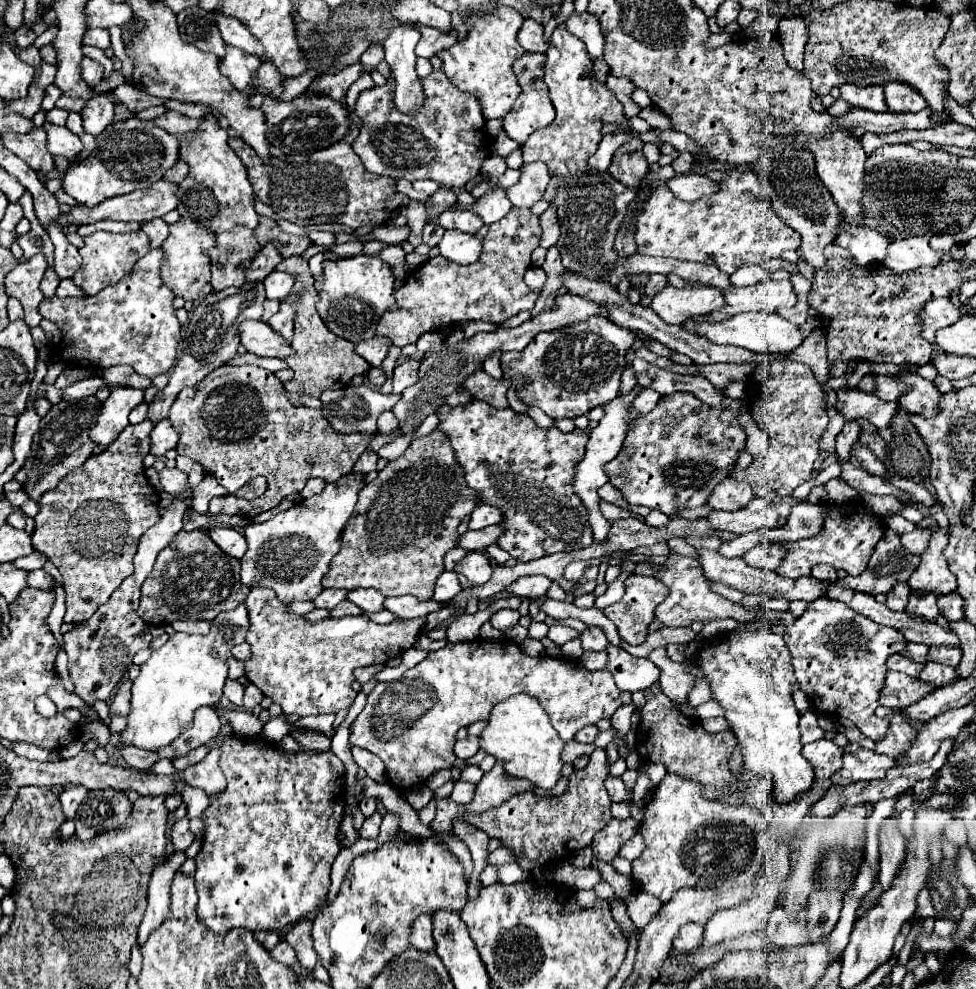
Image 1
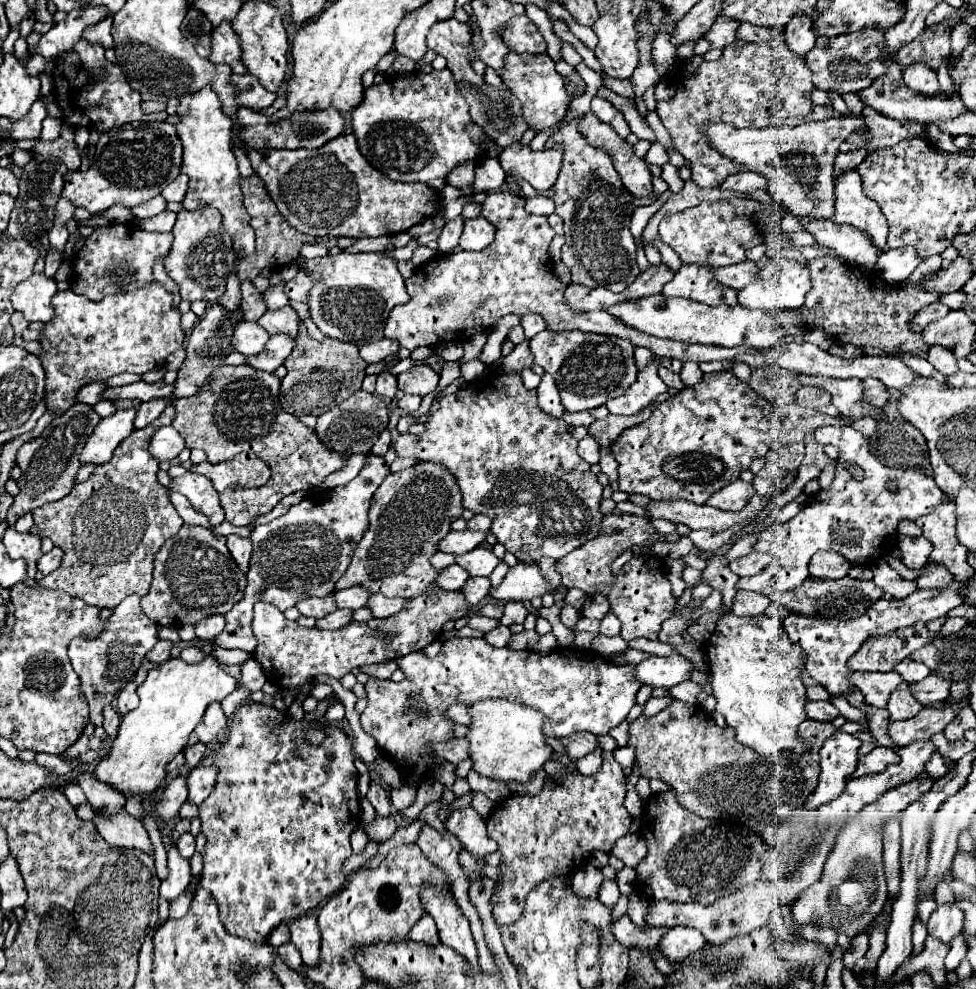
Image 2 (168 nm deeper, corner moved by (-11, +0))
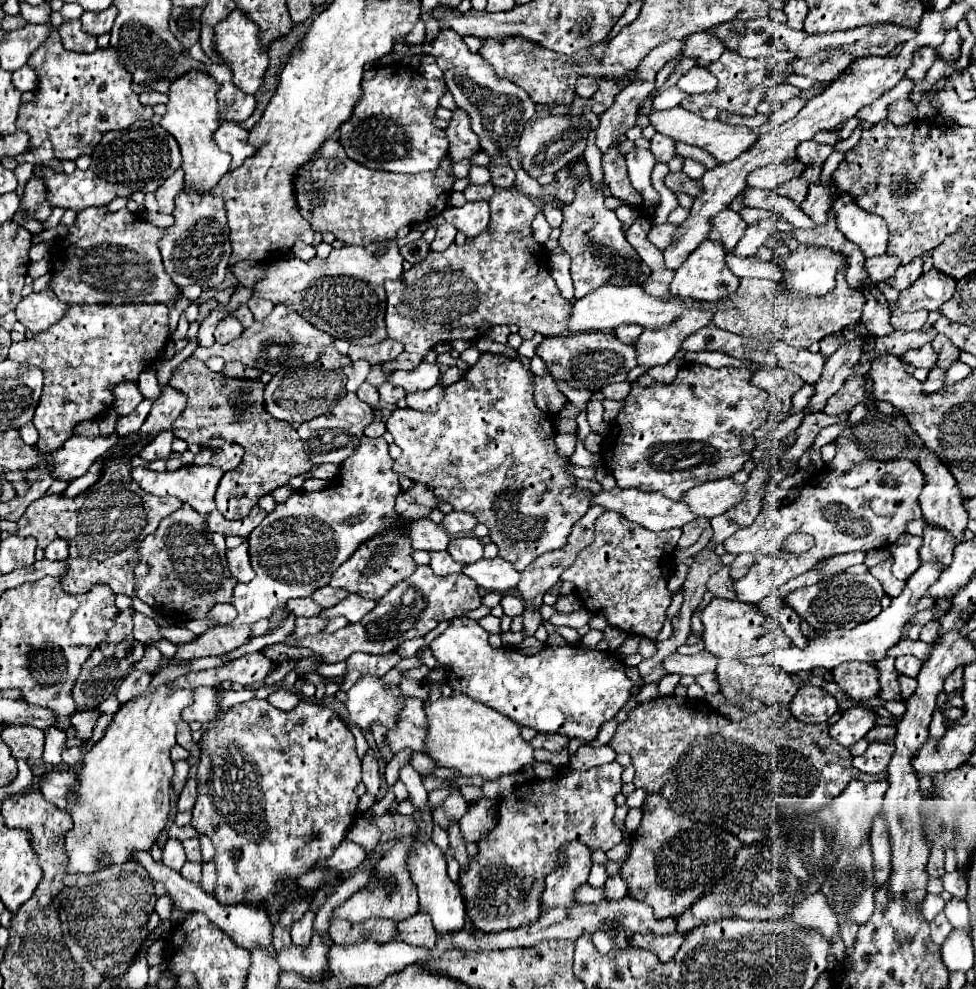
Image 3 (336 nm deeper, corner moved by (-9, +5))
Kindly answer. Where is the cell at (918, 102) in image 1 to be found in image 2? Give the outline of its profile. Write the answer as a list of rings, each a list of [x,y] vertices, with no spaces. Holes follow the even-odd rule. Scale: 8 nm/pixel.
[[[908,66],[904,72],[902,72],[902,78],[904,78],[904,84],[924,96],[934,96],[938,94],[938,78],[936,78],[936,72],[932,72],[930,68],[926,66]]]

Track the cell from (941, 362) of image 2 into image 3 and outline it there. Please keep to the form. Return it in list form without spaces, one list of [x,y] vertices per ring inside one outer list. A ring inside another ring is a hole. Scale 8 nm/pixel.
[[[924,345],[920,349],[912,349],[908,353],[902,355],[902,361],[908,363],[908,365],[914,365],[914,367],[922,367],[922,369],[934,369],[936,365],[936,353],[932,349],[932,345]]]

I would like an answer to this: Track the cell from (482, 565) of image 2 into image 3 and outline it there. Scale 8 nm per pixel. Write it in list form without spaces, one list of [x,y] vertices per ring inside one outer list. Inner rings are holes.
[[[454,537],[454,539],[450,541],[450,545],[448,545],[448,551],[450,551],[450,555],[452,555],[456,561],[468,565],[468,563],[472,563],[472,561],[482,559],[484,547],[482,547],[482,543],[478,541],[478,537]]]

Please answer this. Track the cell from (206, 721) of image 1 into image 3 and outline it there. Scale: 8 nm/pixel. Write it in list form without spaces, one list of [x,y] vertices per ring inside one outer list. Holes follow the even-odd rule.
[[[198,687],[192,697],[192,705],[188,705],[182,711],[182,721],[200,721],[200,723],[210,723],[214,719],[214,689],[212,687]]]

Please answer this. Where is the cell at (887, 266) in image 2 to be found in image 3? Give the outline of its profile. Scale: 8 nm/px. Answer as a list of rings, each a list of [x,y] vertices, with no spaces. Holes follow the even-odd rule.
[[[872,257],[872,259],[866,259],[864,261],[864,271],[868,273],[866,281],[864,283],[870,283],[870,285],[876,285],[880,281],[886,281],[894,275],[894,271],[898,269],[898,261],[896,257]]]

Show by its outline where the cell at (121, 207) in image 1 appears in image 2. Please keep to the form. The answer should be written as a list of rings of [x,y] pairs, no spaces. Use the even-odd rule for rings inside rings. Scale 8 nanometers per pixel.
[[[158,194],[156,198],[152,198],[152,200],[148,200],[148,202],[140,204],[140,206],[134,206],[134,208],[132,208],[132,214],[134,214],[136,218],[140,218],[140,220],[152,218],[152,216],[160,214],[162,210],[166,210],[166,204],[168,204],[168,202],[164,200],[164,196]]]

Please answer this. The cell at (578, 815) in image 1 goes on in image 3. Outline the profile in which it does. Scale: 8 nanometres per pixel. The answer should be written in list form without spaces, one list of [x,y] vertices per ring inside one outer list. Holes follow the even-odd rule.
[[[616,761],[584,773],[562,769],[560,777],[552,777],[552,781],[530,779],[500,801],[496,827],[478,841],[478,855],[470,859],[470,865],[460,869],[460,891],[464,897],[466,919],[472,929],[482,933],[500,933],[536,921],[540,917],[540,895],[544,891],[544,879],[548,873],[552,873],[552,869],[556,869],[556,853],[564,843],[580,841],[592,851],[608,851],[622,841],[622,835],[614,825],[614,795],[620,793],[622,787],[620,775],[622,767]]]

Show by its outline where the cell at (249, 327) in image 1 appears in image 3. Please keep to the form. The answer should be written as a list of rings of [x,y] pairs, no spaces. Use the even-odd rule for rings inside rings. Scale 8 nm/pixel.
[[[228,315],[228,317],[220,319],[218,327],[214,331],[216,343],[230,343],[230,341],[238,339],[240,335],[242,335],[242,325],[240,325],[240,321],[236,321],[234,315]]]

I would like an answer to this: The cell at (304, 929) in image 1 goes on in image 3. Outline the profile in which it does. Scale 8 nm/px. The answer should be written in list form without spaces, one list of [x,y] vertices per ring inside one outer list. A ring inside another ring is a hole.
[[[308,911],[308,913],[304,913],[302,919],[298,919],[298,921],[292,925],[290,933],[292,933],[294,945],[300,945],[300,947],[306,947],[306,945],[308,945],[310,937],[312,937],[312,921],[314,921],[314,917],[316,917],[316,915],[314,915],[312,911]]]

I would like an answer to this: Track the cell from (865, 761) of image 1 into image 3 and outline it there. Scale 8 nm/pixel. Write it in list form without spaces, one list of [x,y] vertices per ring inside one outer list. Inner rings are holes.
[[[870,743],[866,753],[860,755],[860,757],[854,757],[854,767],[860,769],[862,773],[868,773],[868,775],[878,775],[878,773],[884,773],[886,767],[888,767],[888,761],[892,759],[892,753],[894,753],[894,745],[892,743]]]

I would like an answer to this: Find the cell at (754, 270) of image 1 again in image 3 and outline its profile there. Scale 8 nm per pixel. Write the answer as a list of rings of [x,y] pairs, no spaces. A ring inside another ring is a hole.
[[[772,215],[772,217],[760,219],[760,221],[748,225],[744,237],[738,241],[732,255],[736,255],[736,257],[752,257],[752,255],[756,255],[758,249],[776,233],[776,223],[778,223],[778,217]]]

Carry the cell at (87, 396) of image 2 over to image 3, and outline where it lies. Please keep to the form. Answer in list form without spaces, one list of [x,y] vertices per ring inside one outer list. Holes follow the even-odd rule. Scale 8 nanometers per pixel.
[[[120,383],[116,385],[116,401],[114,401],[114,411],[118,415],[128,415],[132,413],[142,401],[142,395],[138,391],[138,385],[130,385],[130,383]]]

